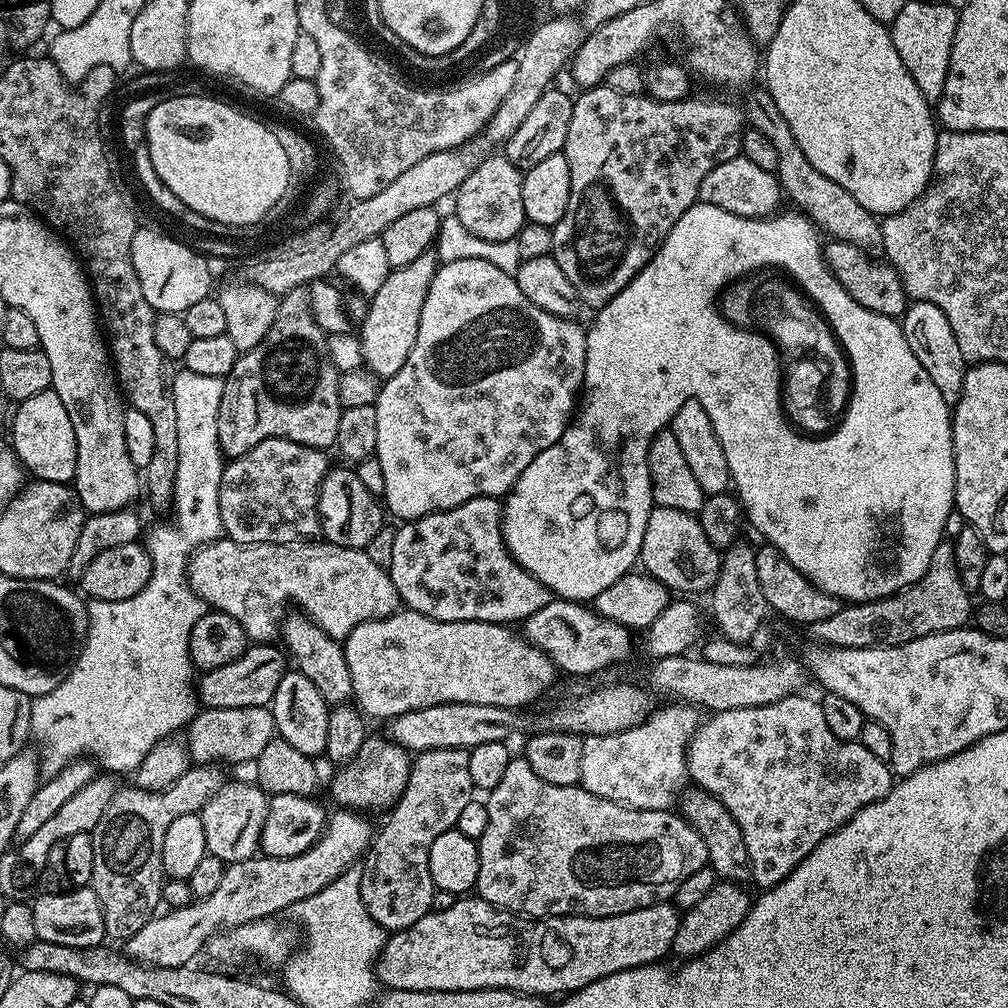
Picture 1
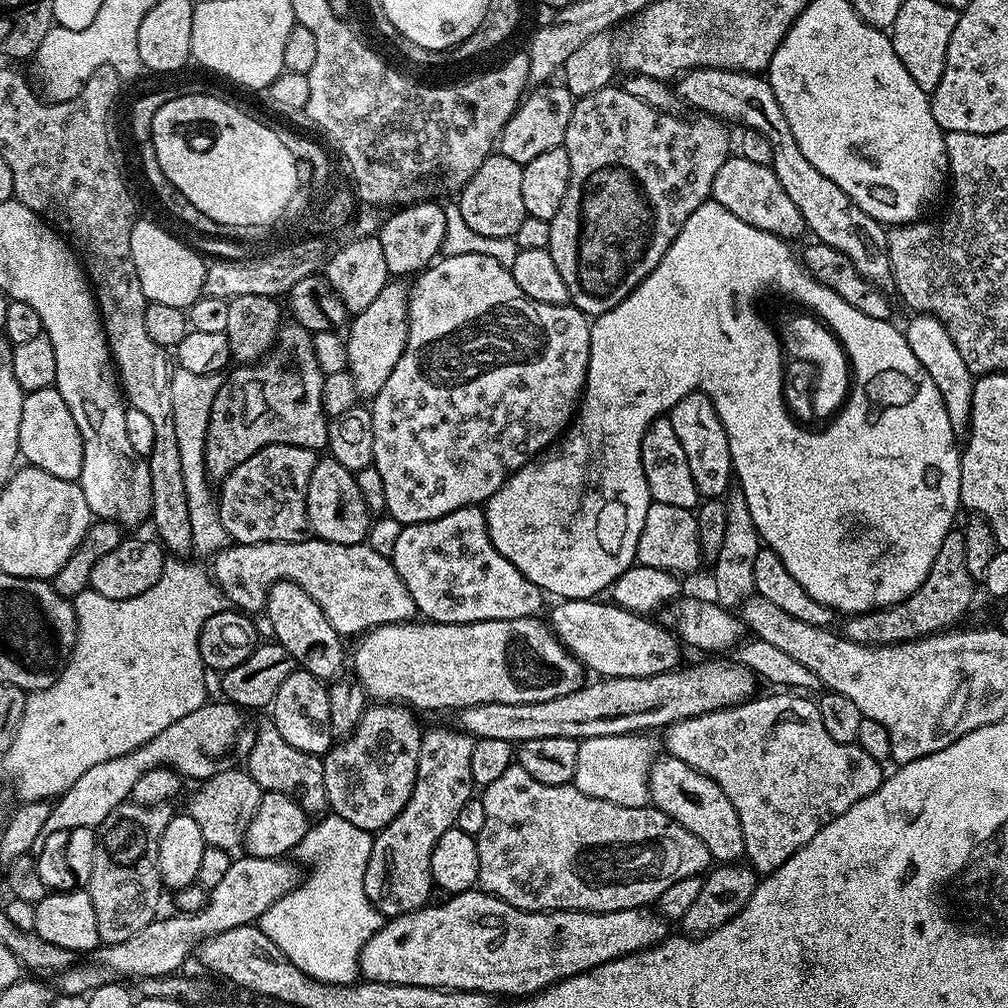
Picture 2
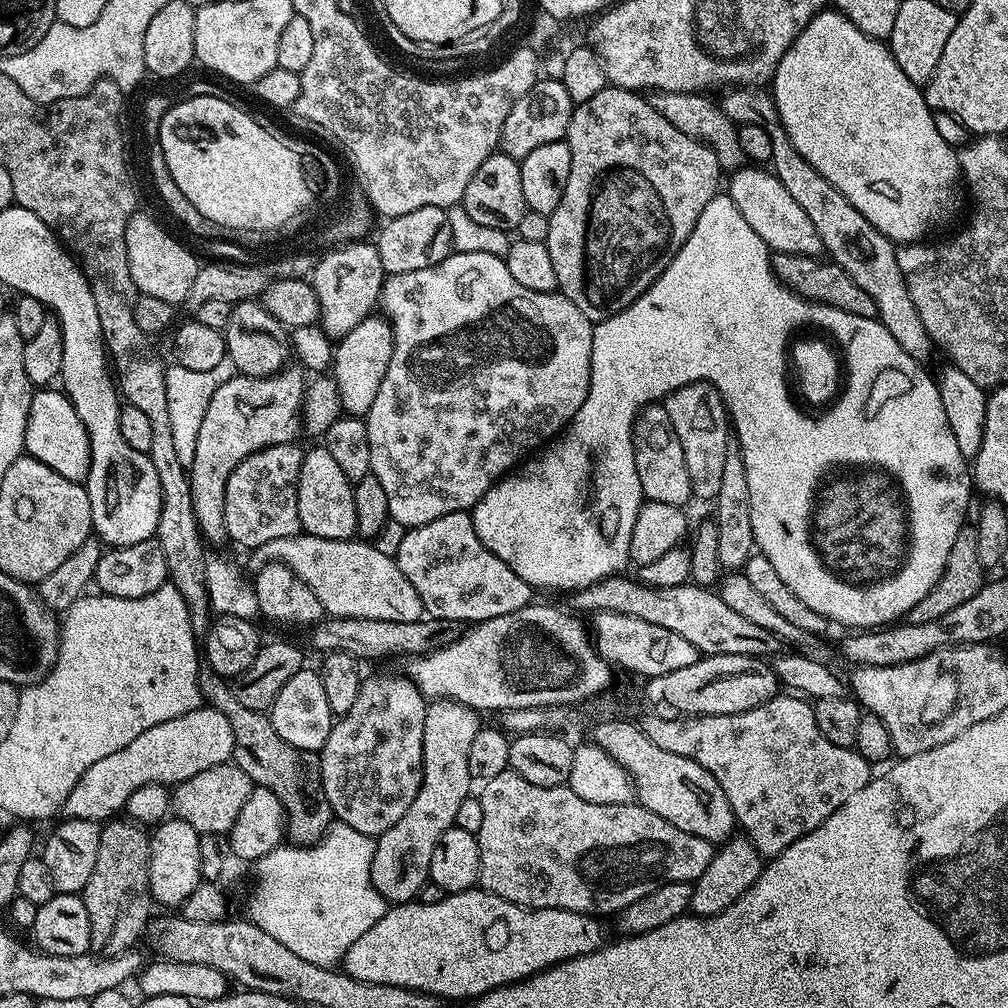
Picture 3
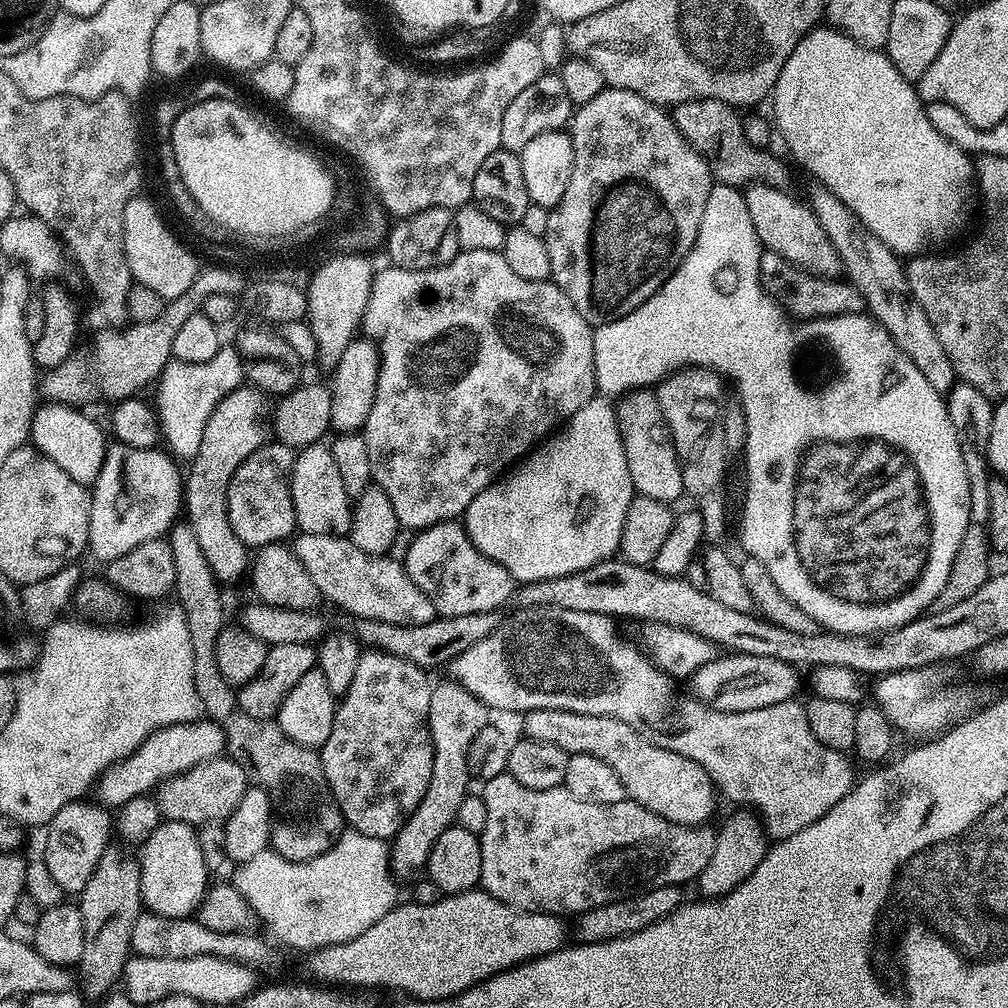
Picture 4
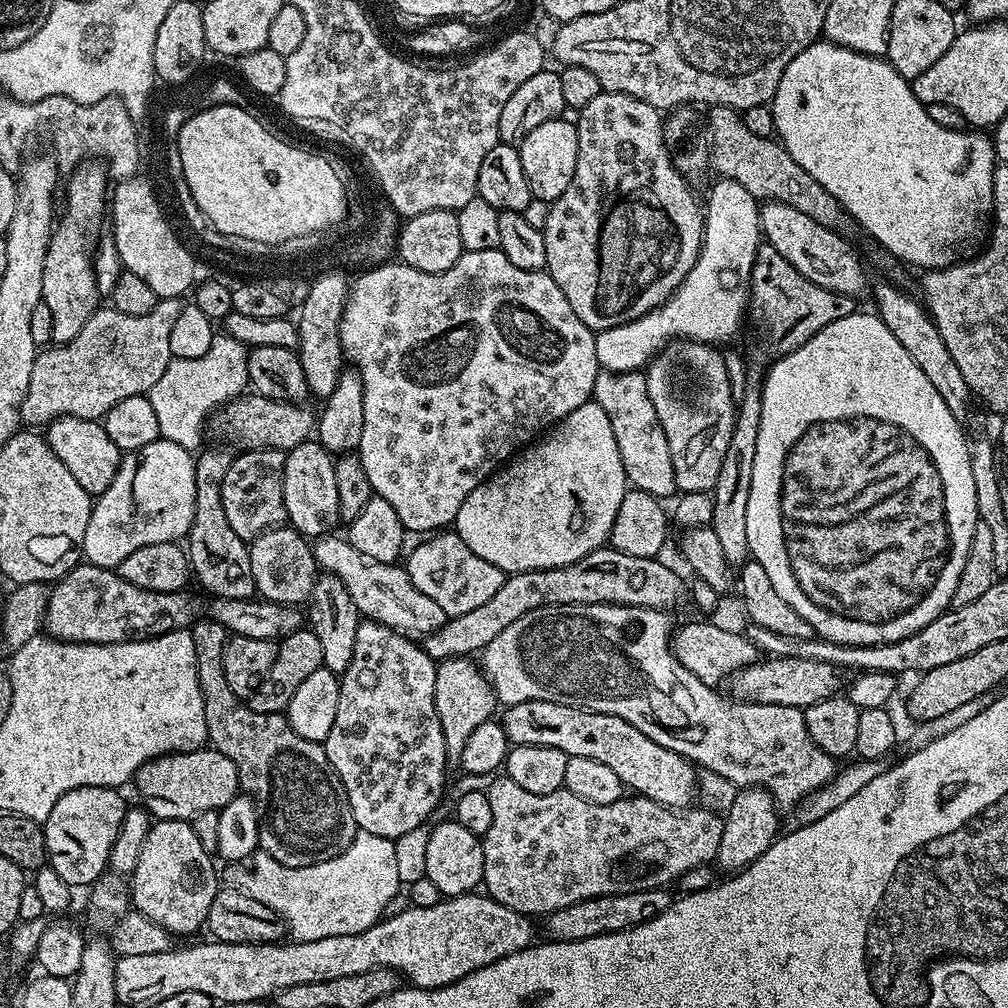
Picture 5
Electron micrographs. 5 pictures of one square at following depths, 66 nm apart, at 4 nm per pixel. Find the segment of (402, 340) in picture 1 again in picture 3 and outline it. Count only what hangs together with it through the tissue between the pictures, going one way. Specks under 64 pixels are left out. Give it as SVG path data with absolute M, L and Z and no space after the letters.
M373 314L366 317L350 334L339 337L334 348L334 359L330 375L336 381L338 394L342 398L344 412L350 416L367 417L374 398L378 398L378 386L386 378L386 366L390 366L390 354L394 354L392 326L383 315Z

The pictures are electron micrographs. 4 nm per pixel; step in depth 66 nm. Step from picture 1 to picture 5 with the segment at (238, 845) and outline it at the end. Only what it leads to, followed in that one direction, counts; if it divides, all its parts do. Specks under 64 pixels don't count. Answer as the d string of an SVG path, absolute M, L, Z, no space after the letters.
M211 746L156 756L137 770L135 784L140 791L139 803L156 820L191 822L206 810L219 812L222 806L226 806L226 802L230 802L240 792L236 764Z

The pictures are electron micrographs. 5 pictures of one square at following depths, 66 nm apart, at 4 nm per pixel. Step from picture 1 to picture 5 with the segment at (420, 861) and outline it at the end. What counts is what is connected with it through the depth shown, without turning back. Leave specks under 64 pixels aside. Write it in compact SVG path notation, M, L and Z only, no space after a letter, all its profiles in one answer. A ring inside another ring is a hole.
M459 656L441 660L436 666L434 678L434 706L438 710L438 722L442 726L442 738L446 740L449 761L459 761L462 746L470 733L481 722L497 715L498 701L492 683L484 675L481 665L475 659ZM476 663L476 664L475 664Z

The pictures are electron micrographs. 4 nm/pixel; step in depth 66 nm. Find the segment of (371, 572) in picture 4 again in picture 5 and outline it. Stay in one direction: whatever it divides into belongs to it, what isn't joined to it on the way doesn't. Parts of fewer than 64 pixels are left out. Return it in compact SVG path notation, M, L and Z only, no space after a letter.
M336 534L319 537L312 544L312 557L325 573L336 576L342 586L346 586L361 617L376 620L379 624L390 626L394 631L413 638L429 636L448 621L449 616L442 610L442 606L438 606L438 602L433 602L426 594L422 594L422 590L418 590L418 586L414 586L414 582L410 582L407 567L399 563L368 560L366 554L358 554L358 550L350 546L348 539L340 537L339 540L338 537Z

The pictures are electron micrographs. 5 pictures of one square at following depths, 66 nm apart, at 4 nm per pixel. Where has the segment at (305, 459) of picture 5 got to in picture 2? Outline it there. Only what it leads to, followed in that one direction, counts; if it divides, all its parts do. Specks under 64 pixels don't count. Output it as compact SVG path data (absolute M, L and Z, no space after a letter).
M317 459L310 486L306 490L306 514L311 535L317 540L339 544L363 544L372 528L373 513L368 511L366 498L358 490L356 473L346 470L334 459Z

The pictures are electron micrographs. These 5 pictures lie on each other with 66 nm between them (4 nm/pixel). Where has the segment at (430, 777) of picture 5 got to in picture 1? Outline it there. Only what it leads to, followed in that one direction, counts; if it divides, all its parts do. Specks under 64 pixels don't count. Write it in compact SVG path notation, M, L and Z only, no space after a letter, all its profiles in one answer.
M369 735L362 742L362 748L349 764L335 769L336 777L332 780L332 796L339 807L344 810L355 810L361 814L367 813L367 808L391 806L406 790L406 782L410 778L413 757L407 748L398 746L387 735Z

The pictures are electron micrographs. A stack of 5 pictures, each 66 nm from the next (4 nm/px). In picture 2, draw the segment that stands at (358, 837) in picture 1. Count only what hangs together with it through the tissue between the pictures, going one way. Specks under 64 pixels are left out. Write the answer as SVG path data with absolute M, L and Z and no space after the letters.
M244 854L233 859L230 870L222 877L222 882L214 886L207 893L207 900L196 913L177 911L174 916L157 918L150 922L134 938L126 938L126 942L105 944L96 949L87 958L67 968L65 972L55 977L55 987L65 996L83 996L93 992L98 986L115 984L117 982L130 982L131 979L146 976L170 976L181 971L180 968L188 960L188 955L193 955L197 946L207 936L220 934L222 930L232 930L234 926L243 924L256 924L278 898L290 894L300 885L302 872L291 859L254 858Z

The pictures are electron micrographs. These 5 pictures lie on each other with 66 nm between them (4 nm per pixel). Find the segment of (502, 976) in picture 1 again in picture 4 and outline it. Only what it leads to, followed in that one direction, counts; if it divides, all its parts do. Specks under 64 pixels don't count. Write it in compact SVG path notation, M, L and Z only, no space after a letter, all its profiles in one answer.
M483 890L448 894L433 904L407 903L397 903L385 916L378 918L378 922L374 922L366 934L358 934L358 938L350 938L350 942L338 942L309 951L308 972L313 976L309 977L316 982L347 986L352 990L370 990L368 988L372 986L397 988L404 992L400 994L418 1000L445 1000L462 994L499 972L557 952L559 948L565 947L567 940L564 939L570 936L569 925L567 928L559 915L551 912L522 912Z

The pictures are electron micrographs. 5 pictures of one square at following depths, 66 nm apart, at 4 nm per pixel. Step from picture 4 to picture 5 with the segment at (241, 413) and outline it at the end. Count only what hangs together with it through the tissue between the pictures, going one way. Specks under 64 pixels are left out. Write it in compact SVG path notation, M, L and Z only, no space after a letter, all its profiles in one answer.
M227 447L206 448L199 453L201 456L195 457L194 522L186 537L186 551L188 562L192 565L192 576L209 592L209 597L255 597L257 591L254 578L250 574L248 544L238 538L238 534L234 534L234 529L226 519L226 509L222 507L222 478L226 478L226 470L230 470L233 453Z

